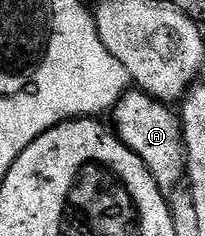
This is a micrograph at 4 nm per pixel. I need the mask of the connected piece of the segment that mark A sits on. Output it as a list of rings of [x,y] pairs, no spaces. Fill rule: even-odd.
[[[130,89],[113,108],[111,118],[111,126],[123,145],[134,151],[143,161],[143,165],[147,165],[159,189],[166,193],[176,192],[187,175],[185,137],[181,131],[178,112],[140,89]]]

